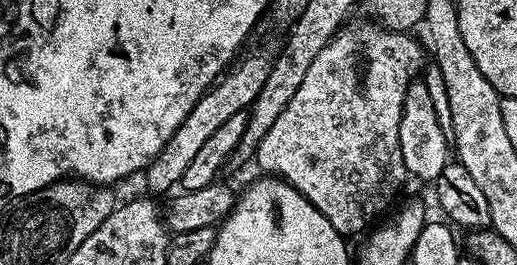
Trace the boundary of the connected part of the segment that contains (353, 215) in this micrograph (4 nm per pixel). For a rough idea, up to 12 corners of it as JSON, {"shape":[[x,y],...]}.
{"shape":[[340,29],[254,158],[341,235],[406,170],[425,46]]}

